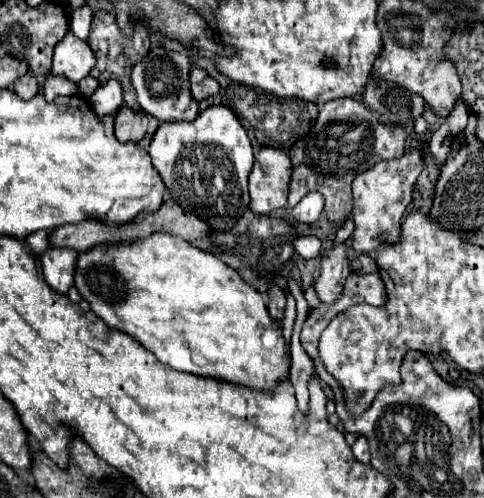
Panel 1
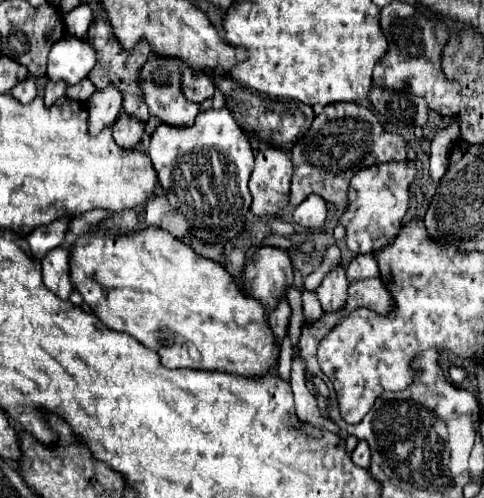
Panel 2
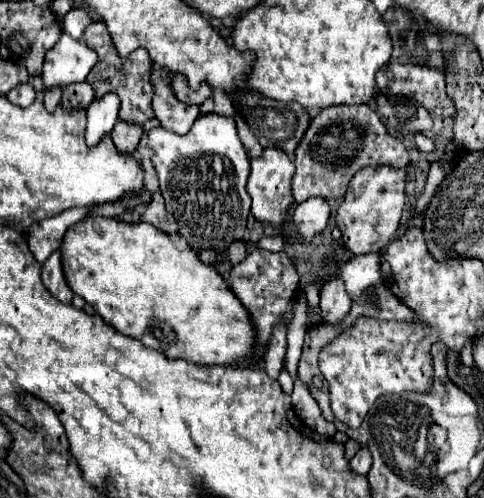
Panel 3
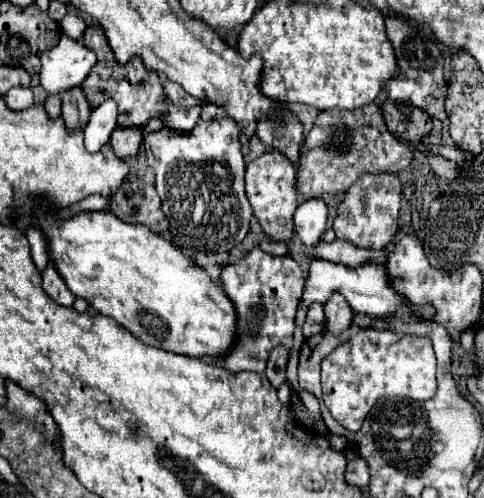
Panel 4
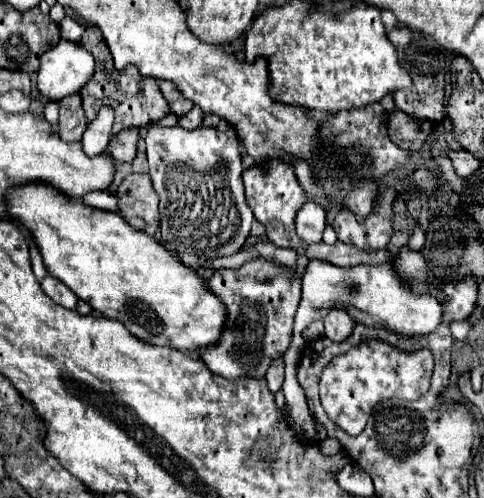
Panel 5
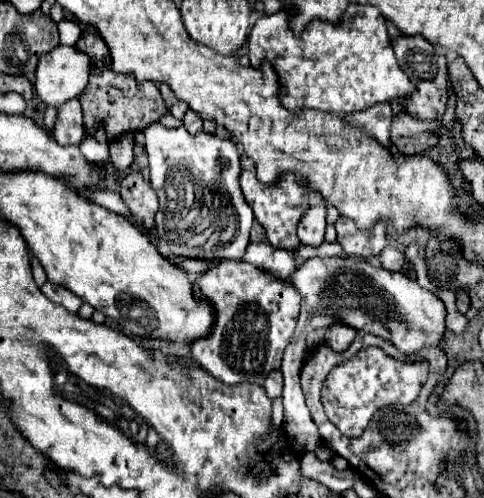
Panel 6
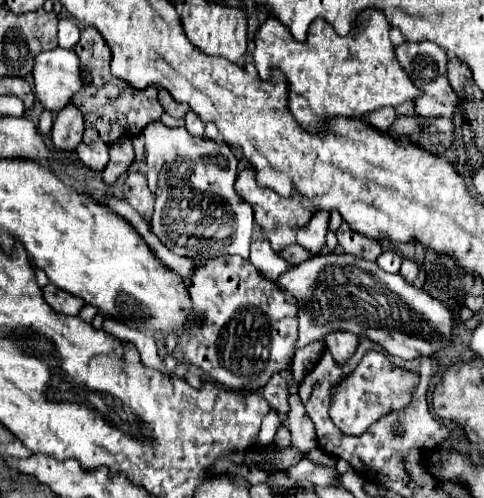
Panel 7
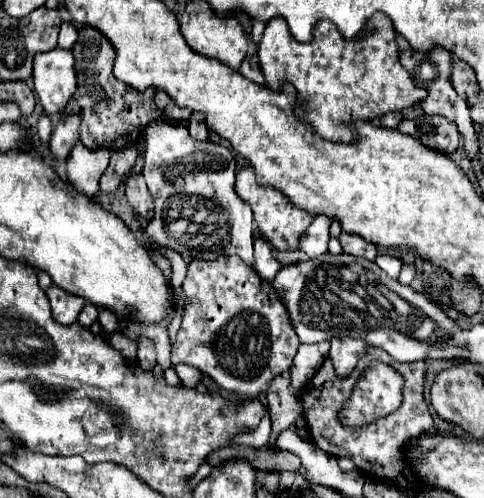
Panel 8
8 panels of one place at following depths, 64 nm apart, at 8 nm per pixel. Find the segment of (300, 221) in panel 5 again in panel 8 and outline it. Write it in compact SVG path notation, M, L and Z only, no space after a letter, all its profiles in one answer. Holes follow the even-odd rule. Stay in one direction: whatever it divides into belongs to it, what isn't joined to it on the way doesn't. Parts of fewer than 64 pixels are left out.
M316 216L312 220L312 224L308 226L308 232L302 236L300 240L300 250L308 256L308 258L318 258L324 252L328 252L328 228L330 228L328 216Z

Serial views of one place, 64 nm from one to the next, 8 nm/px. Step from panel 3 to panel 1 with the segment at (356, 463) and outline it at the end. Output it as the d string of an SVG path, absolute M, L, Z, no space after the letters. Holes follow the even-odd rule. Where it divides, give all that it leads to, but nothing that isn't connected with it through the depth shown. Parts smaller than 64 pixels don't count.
M358 436L358 440L352 446L352 454L358 462L362 464L370 463L370 452L368 452L368 440L364 440L364 436Z

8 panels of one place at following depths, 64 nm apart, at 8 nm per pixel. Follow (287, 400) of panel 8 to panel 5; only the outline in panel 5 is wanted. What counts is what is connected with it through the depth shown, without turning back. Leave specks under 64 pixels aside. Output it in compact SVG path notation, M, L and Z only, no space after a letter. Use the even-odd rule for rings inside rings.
M282 358L276 360L276 364L272 364L272 368L268 368L266 382L268 382L268 388L270 388L272 394L276 394L282 388L282 382L284 382L284 362L282 362Z

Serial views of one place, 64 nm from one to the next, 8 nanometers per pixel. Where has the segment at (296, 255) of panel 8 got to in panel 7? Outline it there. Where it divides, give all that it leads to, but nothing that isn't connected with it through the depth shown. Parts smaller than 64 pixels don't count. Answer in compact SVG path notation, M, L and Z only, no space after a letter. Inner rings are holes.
M292 244L292 246L288 246L284 252L280 252L280 256L282 256L290 266L296 266L296 264L308 260L312 254L306 252L306 250L300 250L298 244Z

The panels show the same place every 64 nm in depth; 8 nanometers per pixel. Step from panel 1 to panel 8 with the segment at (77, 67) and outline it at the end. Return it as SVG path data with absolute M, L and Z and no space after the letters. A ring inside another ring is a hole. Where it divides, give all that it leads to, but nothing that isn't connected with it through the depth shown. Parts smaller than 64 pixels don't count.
M54 48L34 56L34 92L46 114L62 112L74 90L76 72L70 50Z

